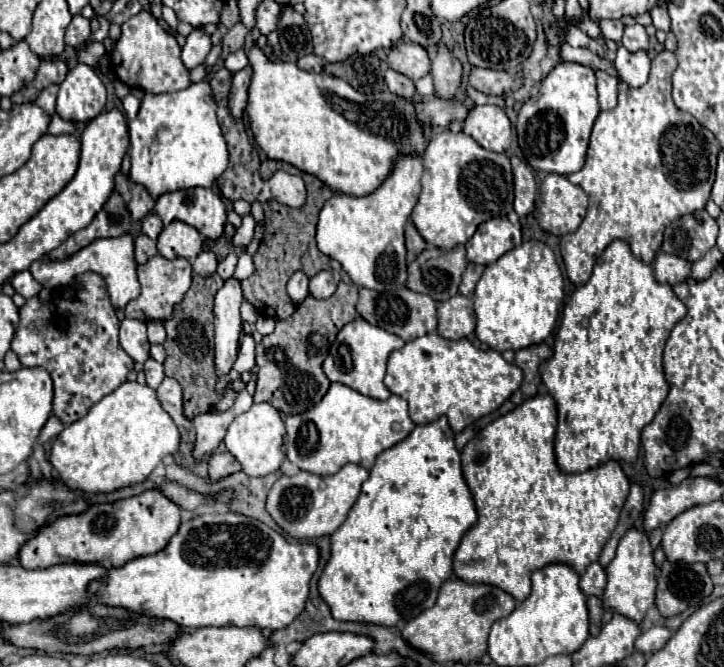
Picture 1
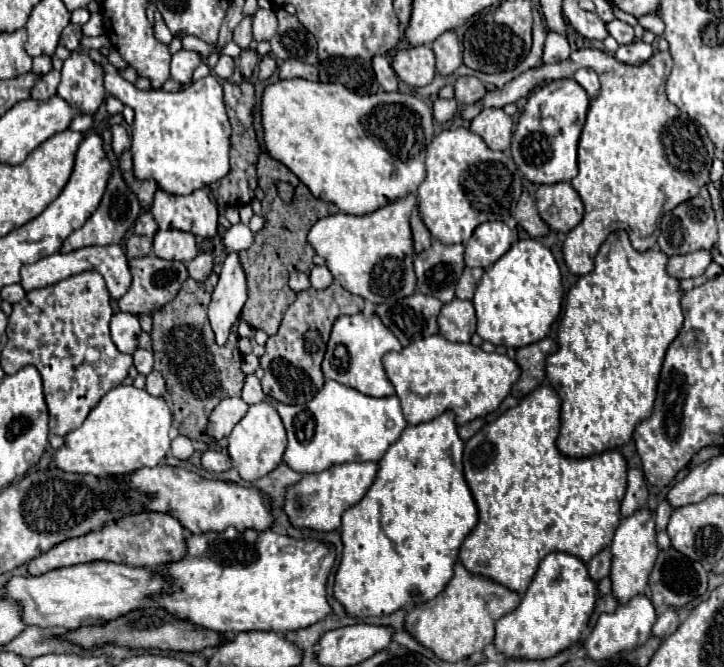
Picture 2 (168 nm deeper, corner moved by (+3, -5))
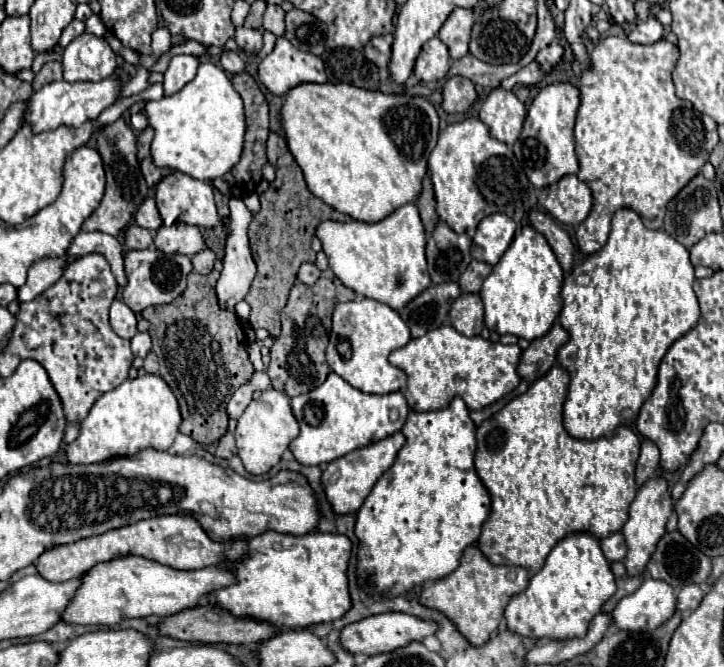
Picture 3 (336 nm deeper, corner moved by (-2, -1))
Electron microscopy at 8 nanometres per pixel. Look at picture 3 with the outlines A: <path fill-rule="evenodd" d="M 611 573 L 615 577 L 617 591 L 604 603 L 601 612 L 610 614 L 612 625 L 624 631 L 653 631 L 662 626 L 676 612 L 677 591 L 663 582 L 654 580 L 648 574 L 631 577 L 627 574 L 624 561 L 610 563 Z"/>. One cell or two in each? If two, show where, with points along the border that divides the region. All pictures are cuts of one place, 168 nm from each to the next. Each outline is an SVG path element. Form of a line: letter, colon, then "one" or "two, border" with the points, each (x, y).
A: two, border (645, 574), (636, 590), (622, 597), (614, 605), (610, 613)

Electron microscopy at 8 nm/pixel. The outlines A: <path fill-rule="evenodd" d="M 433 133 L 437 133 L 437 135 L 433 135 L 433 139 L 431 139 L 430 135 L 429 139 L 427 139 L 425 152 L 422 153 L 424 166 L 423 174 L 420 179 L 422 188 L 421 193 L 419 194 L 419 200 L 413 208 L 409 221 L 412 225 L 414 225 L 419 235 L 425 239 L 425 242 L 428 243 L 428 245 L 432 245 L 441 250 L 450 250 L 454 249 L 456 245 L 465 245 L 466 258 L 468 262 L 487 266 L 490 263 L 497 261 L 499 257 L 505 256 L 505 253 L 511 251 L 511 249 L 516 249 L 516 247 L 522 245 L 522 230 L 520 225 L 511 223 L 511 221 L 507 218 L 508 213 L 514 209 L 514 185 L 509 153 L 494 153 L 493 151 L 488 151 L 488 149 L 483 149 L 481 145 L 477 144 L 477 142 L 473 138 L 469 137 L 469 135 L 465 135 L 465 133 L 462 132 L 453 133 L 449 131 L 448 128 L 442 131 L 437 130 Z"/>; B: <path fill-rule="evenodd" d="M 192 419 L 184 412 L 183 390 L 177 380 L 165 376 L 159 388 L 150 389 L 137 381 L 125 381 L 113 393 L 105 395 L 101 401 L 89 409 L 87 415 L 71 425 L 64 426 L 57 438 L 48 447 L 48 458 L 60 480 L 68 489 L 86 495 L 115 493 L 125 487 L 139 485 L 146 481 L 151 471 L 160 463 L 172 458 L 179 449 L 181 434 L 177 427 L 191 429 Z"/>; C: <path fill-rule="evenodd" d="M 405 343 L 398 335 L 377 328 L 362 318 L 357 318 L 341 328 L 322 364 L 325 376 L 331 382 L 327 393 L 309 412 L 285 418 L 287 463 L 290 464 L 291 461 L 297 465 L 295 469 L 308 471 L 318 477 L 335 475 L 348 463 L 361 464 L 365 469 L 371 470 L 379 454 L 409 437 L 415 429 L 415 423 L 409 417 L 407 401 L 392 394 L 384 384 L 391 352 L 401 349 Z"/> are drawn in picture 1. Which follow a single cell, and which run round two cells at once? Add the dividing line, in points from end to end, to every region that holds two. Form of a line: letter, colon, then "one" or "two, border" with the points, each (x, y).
A: two, border (506, 218), (497, 216), (484, 220), (476, 227), (465, 245)
B: two, border (156, 390), (158, 402), (178, 426)
C: two, border (331, 382), (346, 384), (366, 396), (379, 400), (384, 400), (391, 393)

